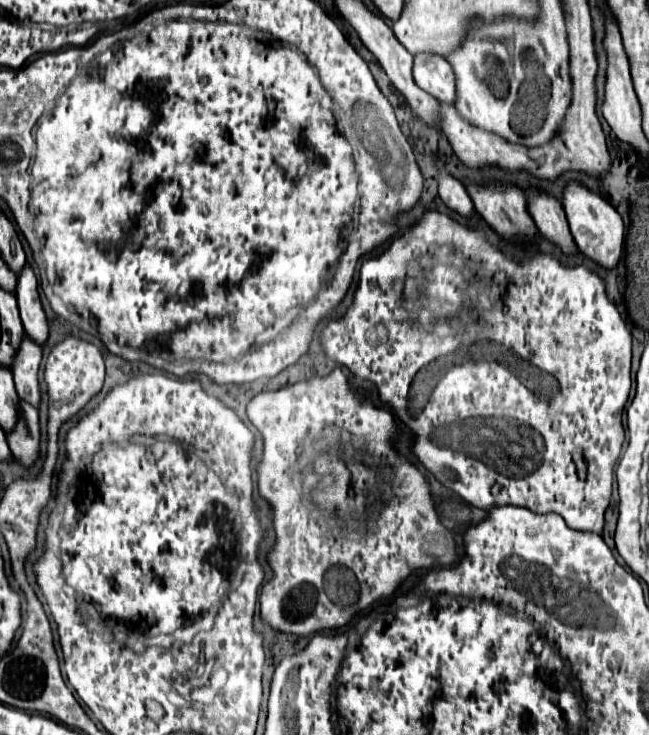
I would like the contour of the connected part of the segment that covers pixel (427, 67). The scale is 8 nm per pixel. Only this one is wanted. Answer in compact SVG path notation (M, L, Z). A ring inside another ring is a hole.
M417 53L413 55L413 79L415 83L447 103L455 103L455 79L449 63L435 53Z

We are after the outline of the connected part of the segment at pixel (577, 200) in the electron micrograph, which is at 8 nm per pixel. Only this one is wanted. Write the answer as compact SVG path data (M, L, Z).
M569 181L563 189L563 209L567 213L567 221L571 227L571 235L577 243L577 247L599 265L613 269L623 253L623 239L625 239L625 227L621 215L615 211L613 205L609 205L603 197L599 197L595 191L591 191L587 185L579 181Z

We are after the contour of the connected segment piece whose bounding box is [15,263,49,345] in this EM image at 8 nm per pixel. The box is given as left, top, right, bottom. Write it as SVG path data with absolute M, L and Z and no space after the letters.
M25 263L23 271L19 271L19 275L17 275L15 295L17 295L21 321L23 321L23 327L25 327L27 335L31 335L33 341L43 345L45 339L47 339L47 333L49 333L49 325L47 325L43 307L41 307L41 301L39 301L37 279L35 279L35 273L33 273L29 263Z

